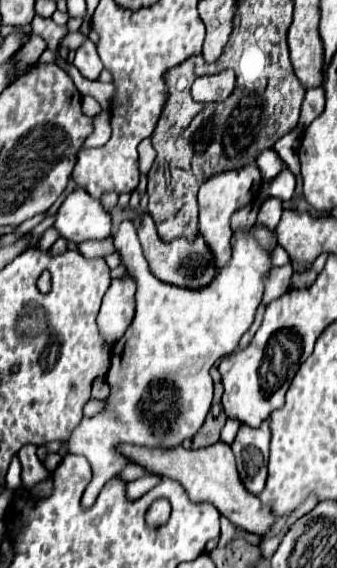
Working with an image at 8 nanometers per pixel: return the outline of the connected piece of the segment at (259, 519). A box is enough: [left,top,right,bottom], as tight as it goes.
[119,441,275,535]

